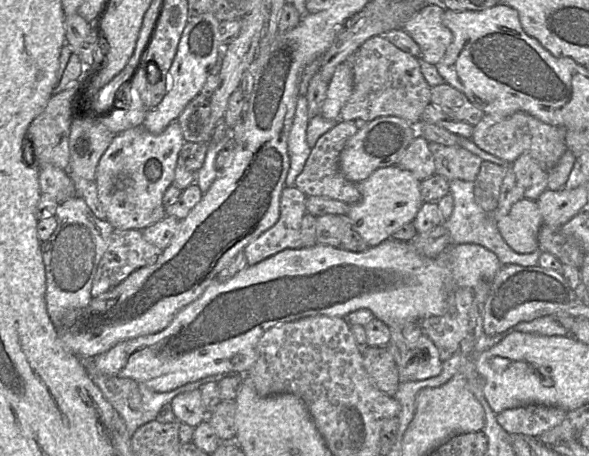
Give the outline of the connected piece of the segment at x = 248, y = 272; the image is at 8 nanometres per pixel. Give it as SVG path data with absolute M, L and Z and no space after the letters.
M393 238L384 241L378 246L369 247L363 252L351 252L320 244L303 249L286 249L257 264L251 266L247 265L243 270L239 271L236 275L225 282L216 282L211 284L198 299L183 307L174 316L166 328L157 333L120 342L109 351L94 357L92 359L92 364L104 374L133 379L156 392L169 392L187 383L195 382L208 376L245 374L257 360L258 355L256 347L259 338L267 330L275 326L310 316L345 318L348 314L359 309L368 309L373 313L374 317L380 319L389 327L403 328L408 324L418 323L422 319L431 316L441 316L446 313L448 309L448 297L457 287L471 288L474 292L477 287L485 285L490 286L502 266L503 265L499 261L498 257L493 252L481 245L472 243L451 244L446 250L434 258L426 257L420 254L411 242L403 242Z

